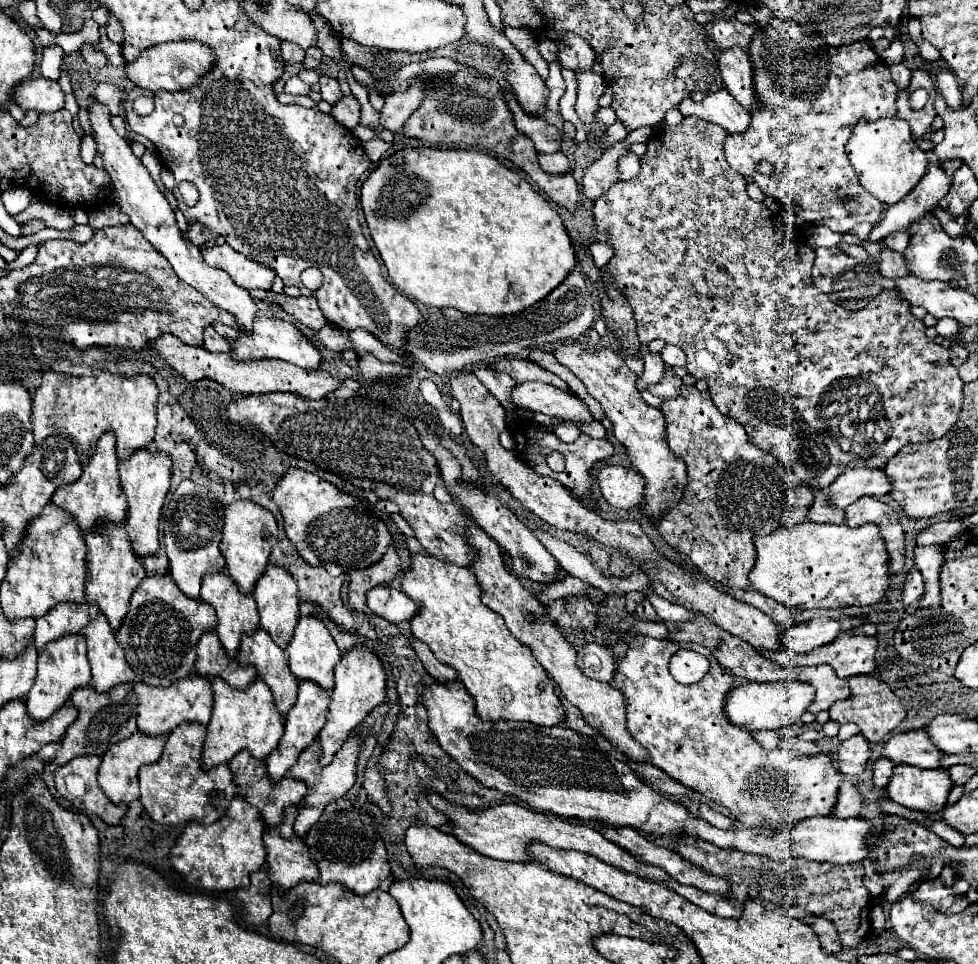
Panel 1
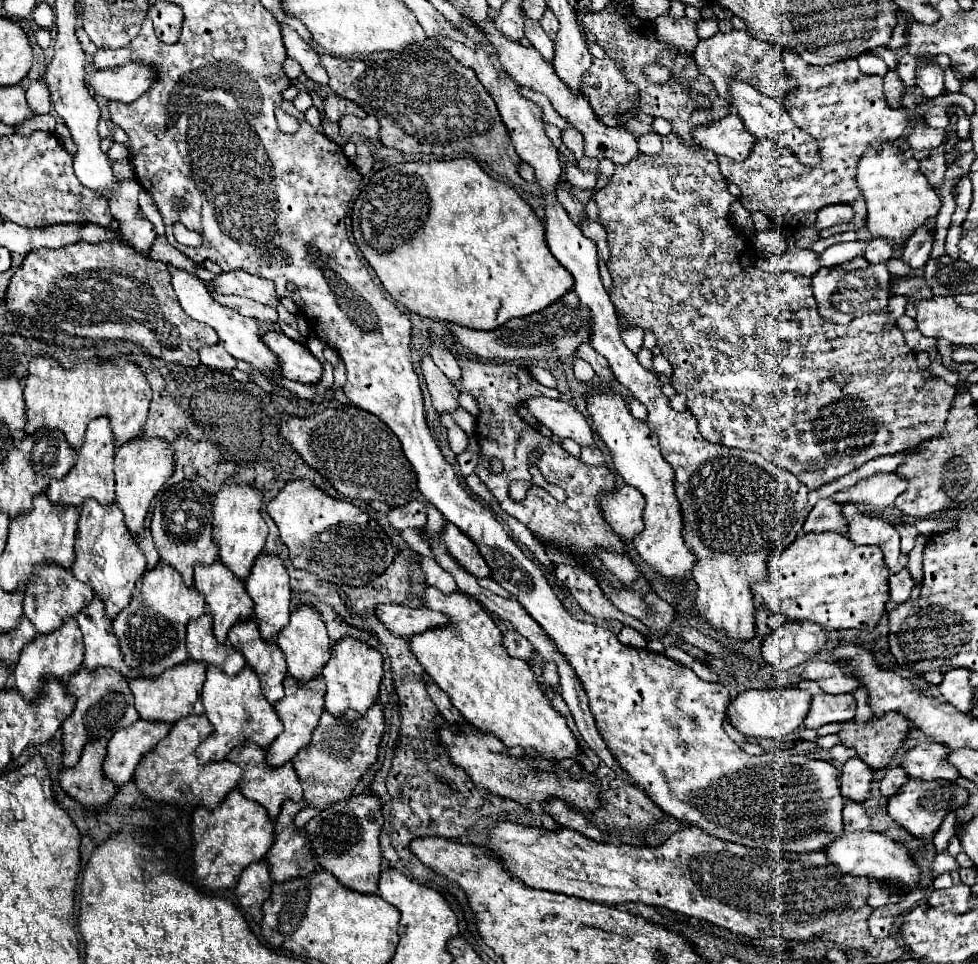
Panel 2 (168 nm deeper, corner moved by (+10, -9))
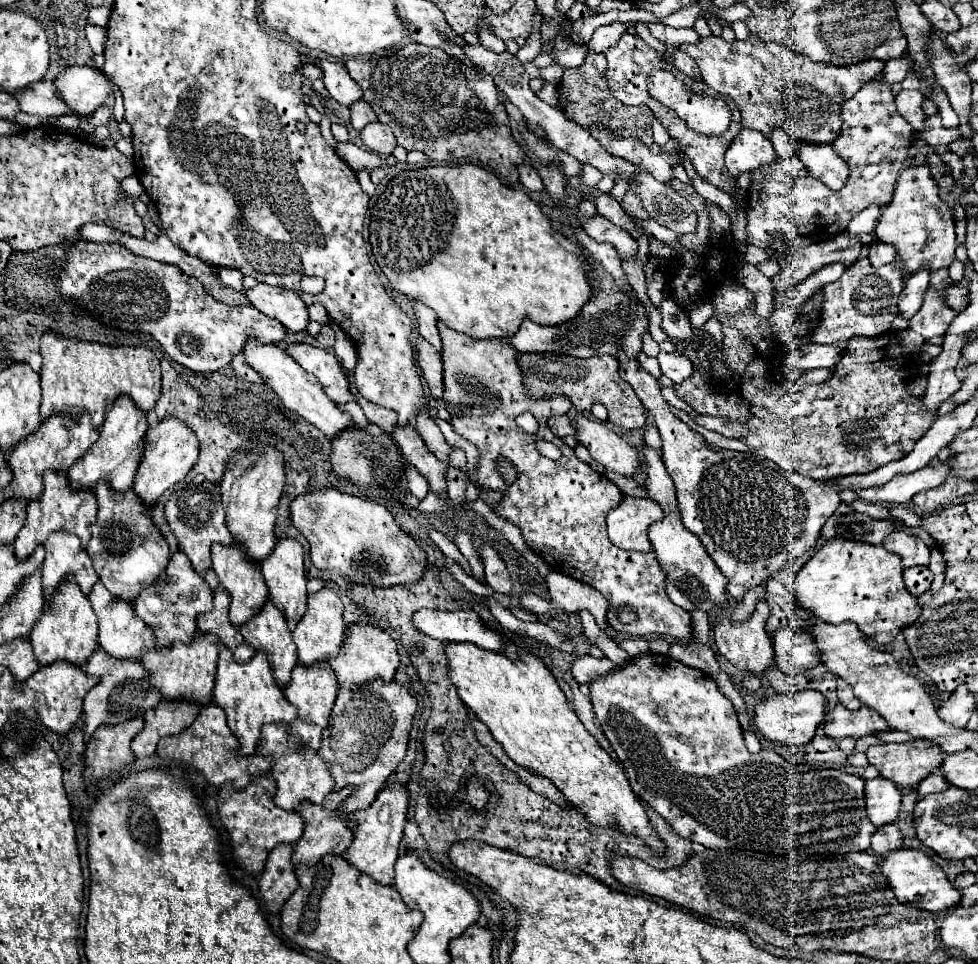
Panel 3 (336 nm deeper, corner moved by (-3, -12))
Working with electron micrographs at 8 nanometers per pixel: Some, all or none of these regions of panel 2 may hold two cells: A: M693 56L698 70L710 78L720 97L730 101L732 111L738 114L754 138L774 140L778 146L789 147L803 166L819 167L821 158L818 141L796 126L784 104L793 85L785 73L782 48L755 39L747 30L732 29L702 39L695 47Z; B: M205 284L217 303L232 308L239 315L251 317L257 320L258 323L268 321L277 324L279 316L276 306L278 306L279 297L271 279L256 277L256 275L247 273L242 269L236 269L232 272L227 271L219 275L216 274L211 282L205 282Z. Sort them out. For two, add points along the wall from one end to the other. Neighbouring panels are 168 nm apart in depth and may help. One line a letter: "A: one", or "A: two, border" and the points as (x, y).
A: two, border (730, 100), (726, 84), (731, 78), (737, 78), (783, 103)
B: two, border (211, 282), (210, 287), (219, 293), (246, 296), (275, 308)

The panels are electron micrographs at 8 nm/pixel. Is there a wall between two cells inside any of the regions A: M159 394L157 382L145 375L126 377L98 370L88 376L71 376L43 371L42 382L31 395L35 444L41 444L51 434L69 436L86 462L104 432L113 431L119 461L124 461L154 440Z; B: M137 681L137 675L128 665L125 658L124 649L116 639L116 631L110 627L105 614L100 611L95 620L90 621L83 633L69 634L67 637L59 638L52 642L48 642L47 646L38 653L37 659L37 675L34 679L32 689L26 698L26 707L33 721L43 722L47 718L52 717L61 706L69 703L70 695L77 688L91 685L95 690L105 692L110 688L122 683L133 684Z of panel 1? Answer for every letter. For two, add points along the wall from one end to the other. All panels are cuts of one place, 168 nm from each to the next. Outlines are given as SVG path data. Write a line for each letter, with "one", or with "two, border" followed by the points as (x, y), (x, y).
A: one
B: two, border (83, 633), (82, 635), (86, 641), (86, 655), (90, 667), (91, 684)

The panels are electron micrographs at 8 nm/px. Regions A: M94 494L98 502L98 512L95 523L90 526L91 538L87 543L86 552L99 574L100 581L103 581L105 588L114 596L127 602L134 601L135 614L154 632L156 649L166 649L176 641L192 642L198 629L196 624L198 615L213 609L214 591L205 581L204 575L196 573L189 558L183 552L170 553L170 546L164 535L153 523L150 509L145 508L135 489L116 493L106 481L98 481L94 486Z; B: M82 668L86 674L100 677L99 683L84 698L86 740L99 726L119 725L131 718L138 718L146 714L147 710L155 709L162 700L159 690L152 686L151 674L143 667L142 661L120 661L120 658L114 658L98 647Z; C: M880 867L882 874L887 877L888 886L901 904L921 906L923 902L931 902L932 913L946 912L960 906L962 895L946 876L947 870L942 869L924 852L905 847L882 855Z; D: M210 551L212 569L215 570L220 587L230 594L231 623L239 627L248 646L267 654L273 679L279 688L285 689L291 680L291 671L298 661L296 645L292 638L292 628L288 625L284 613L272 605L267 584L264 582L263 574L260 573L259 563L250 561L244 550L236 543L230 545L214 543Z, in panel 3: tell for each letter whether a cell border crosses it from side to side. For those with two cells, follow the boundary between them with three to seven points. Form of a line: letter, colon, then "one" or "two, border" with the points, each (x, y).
A: two, border (172, 553), (161, 575), (145, 587), (134, 600)
B: one
C: one
D: two, border (268, 595), (258, 613), (239, 627)

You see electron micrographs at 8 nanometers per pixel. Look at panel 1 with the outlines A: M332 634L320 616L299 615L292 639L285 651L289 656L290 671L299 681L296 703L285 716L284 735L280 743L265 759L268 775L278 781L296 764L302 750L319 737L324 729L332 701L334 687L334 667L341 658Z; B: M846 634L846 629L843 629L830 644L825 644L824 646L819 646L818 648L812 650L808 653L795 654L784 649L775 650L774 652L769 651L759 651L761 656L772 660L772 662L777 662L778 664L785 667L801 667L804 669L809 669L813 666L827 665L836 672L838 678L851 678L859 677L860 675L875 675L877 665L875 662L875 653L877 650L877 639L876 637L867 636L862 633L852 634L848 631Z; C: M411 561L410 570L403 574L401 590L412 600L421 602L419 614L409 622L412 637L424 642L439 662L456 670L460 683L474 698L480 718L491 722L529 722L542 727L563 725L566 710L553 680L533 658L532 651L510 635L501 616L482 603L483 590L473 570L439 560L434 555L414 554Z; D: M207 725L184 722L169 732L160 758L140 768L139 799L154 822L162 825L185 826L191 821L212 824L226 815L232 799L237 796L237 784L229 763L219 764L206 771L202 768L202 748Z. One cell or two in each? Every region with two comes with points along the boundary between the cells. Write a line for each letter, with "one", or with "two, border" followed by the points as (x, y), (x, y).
A: two, border (299, 681), (307, 678), (312, 679), (332, 691)
B: one
C: one
D: one

